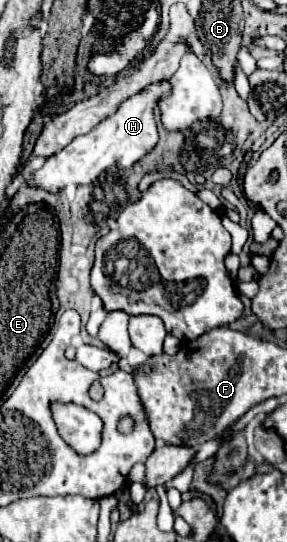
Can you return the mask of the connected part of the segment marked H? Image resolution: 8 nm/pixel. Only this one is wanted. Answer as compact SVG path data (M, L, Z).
M161 79L139 93L131 95L127 101L123 101L117 111L103 119L97 127L93 127L89 133L79 135L73 139L65 149L61 149L57 155L51 155L47 163L33 175L33 183L47 189L47 191L59 191L65 185L81 185L91 183L99 177L101 171L105 171L111 165L119 167L131 167L137 163L145 153L149 153L157 143L157 121L155 121L155 107L163 97L171 95L171 81Z

